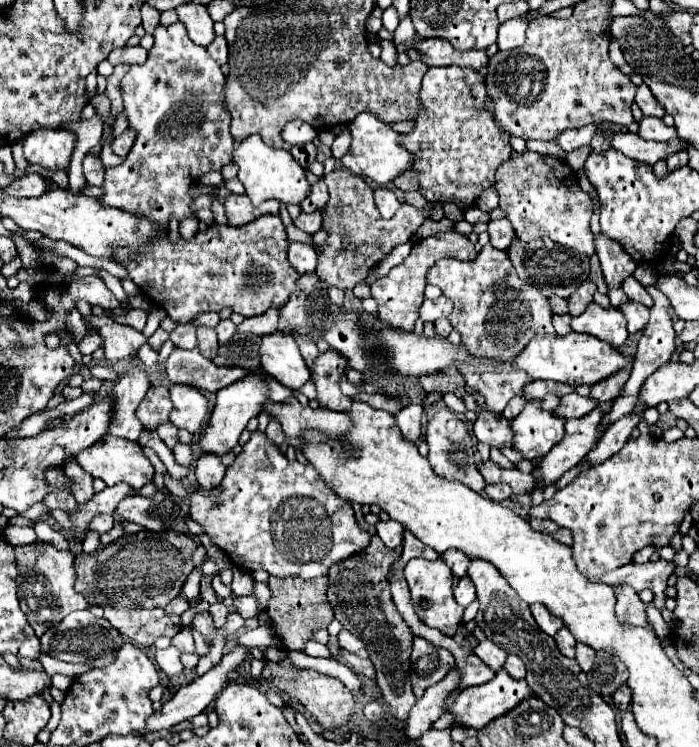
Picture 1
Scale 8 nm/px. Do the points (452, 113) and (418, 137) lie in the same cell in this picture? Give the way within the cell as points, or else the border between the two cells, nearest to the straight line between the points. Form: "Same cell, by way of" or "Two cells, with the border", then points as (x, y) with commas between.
Same cell, by way of (439, 134)

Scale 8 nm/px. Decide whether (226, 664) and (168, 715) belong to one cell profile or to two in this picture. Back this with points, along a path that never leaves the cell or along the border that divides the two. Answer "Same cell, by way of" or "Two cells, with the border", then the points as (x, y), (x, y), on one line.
Same cell, by way of (202, 697)

